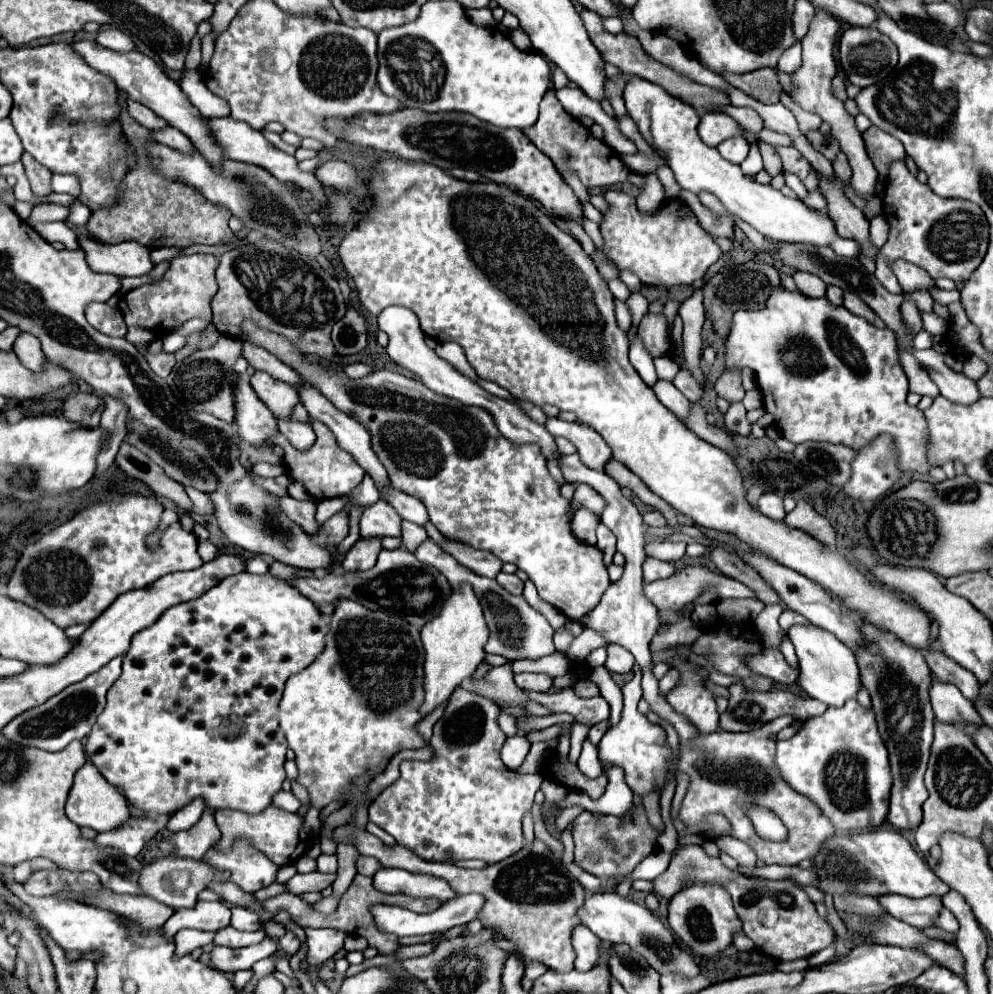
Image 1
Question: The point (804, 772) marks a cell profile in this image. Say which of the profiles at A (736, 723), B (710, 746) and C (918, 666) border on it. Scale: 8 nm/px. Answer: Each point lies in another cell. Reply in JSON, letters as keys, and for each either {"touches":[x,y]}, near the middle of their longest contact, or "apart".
{"A":{"touches":[817,716]},"B":{"touches":[798,790]},"C":{"touches":[888,759]}}

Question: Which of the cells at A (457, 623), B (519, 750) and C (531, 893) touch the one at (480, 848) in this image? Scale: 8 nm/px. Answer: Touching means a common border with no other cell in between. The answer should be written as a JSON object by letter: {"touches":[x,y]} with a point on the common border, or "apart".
{"A":{"touches":[453,691]},"B":{"touches":[501,757]},"C":{"touches":[421,857]}}

